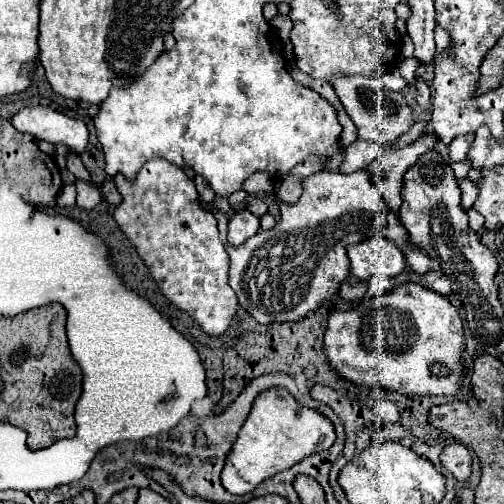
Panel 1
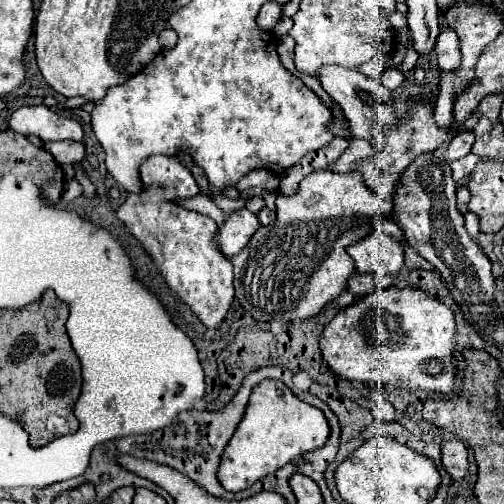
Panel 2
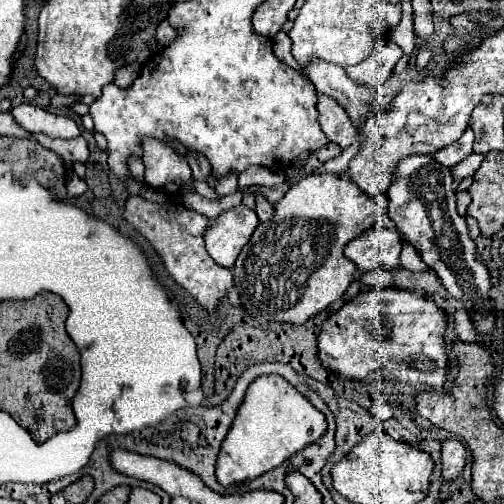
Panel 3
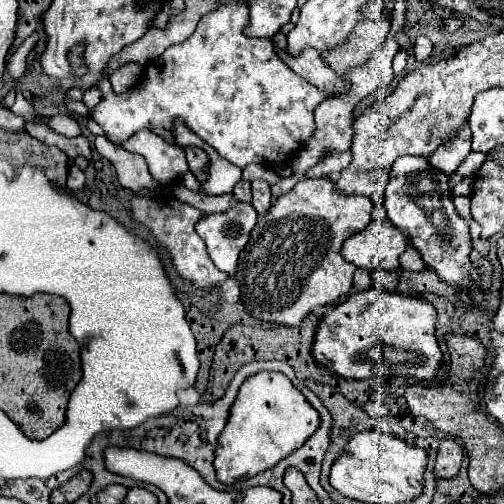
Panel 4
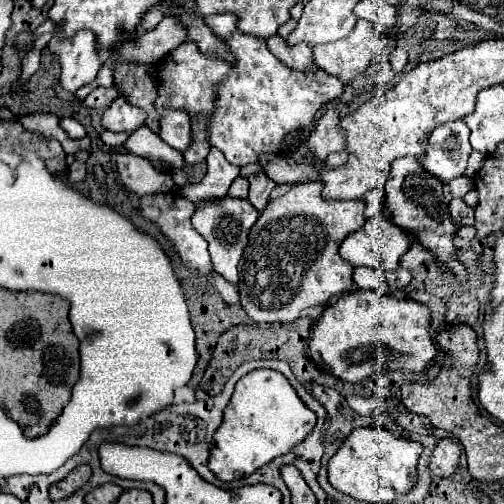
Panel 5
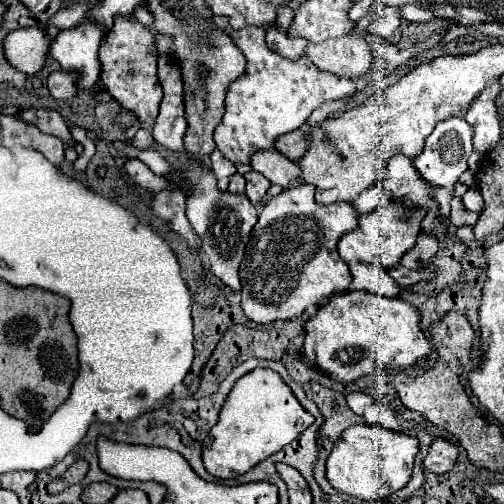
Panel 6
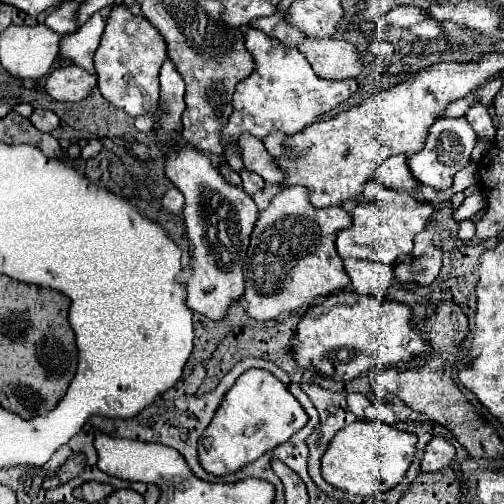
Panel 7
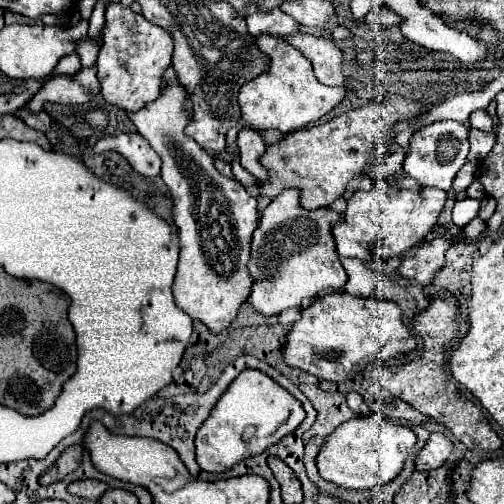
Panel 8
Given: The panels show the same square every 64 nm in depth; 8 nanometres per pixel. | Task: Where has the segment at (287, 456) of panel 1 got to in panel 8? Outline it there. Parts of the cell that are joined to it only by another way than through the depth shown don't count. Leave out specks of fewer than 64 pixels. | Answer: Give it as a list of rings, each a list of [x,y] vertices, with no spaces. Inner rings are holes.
[[[242,370],[216,402],[208,420],[196,432],[196,462],[206,472],[224,472],[234,464],[264,452],[292,434],[306,412],[302,404],[260,370]]]

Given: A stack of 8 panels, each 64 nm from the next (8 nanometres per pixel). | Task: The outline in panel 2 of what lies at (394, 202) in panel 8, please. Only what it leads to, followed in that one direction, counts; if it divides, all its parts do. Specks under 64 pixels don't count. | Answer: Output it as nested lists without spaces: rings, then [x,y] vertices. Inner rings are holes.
[[[374,230],[374,234],[348,246],[346,252],[356,262],[356,270],[360,274],[376,272],[380,276],[386,276],[400,272],[404,266],[402,244],[382,230]]]

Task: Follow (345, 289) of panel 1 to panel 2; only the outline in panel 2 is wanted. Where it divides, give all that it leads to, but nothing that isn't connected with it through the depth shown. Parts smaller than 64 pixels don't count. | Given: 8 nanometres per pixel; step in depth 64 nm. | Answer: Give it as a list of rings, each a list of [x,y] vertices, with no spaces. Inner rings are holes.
[[[352,274],[348,280],[348,290],[356,296],[366,296],[370,290],[376,290],[376,280],[372,274]]]

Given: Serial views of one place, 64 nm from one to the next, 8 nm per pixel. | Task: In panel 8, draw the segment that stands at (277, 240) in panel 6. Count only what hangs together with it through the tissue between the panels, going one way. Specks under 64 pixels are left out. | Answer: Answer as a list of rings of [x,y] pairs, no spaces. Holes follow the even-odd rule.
[[[284,190],[276,196],[260,216],[260,224],[252,238],[250,274],[256,280],[248,302],[264,316],[276,316],[286,308],[300,308],[306,298],[314,298],[320,290],[342,290],[348,276],[340,264],[330,228],[342,216],[328,208],[304,210],[298,190]]]

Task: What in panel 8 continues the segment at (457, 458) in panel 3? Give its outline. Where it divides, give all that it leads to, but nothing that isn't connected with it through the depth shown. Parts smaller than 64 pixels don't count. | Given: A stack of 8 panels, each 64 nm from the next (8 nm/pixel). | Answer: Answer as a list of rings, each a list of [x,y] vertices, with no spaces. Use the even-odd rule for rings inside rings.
[[[434,432],[424,444],[424,448],[418,452],[414,466],[416,470],[434,470],[446,462],[450,452],[452,452],[452,442],[444,434]]]

